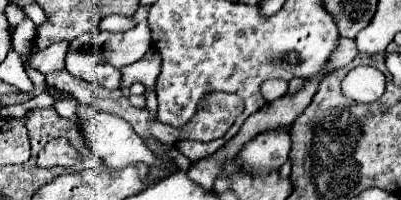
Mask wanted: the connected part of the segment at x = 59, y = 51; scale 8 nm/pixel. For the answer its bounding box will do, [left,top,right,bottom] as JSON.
[27,42,69,74]

